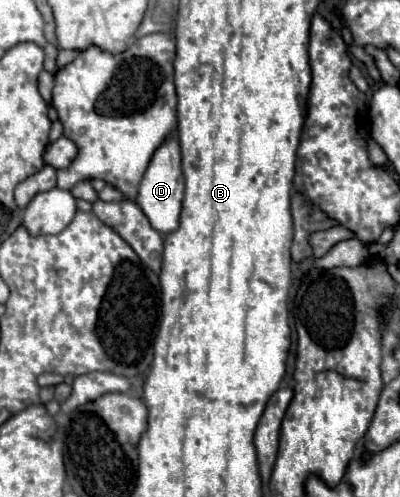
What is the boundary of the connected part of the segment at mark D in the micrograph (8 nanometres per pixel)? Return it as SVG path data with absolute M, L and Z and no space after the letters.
M168 135L164 143L154 151L150 165L144 173L144 179L140 181L138 197L136 203L148 217L150 225L166 235L168 231L174 231L178 227L178 217L180 217L180 207L182 207L182 197L184 197L184 175L180 169L180 145L176 135Z

